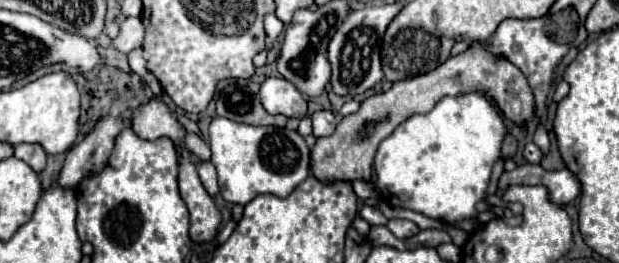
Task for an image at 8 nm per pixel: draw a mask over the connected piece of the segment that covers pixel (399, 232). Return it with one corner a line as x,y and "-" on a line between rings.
390,220
386,226
390,228
390,232
396,238
410,238
410,236
418,234
418,226
410,220

